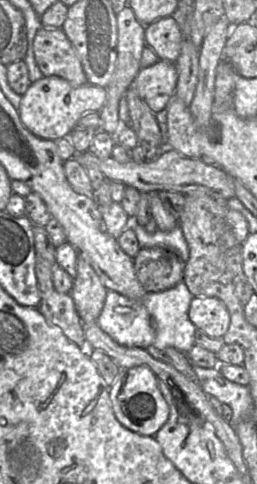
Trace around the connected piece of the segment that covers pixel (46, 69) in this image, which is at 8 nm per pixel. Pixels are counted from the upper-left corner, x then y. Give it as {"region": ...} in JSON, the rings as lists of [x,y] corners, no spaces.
{"region":[[[41,27],[34,38],[35,61],[44,76],[58,76],[74,87],[88,83],[81,61],[62,28]]]}

